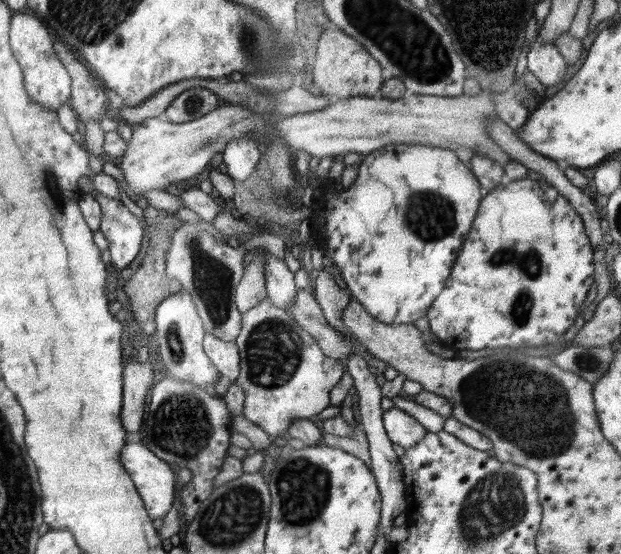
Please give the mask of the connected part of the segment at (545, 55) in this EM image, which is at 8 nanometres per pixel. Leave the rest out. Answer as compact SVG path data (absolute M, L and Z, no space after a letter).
M536 39L530 46L527 70L531 71L548 89L555 90L570 76L572 70L554 44Z

